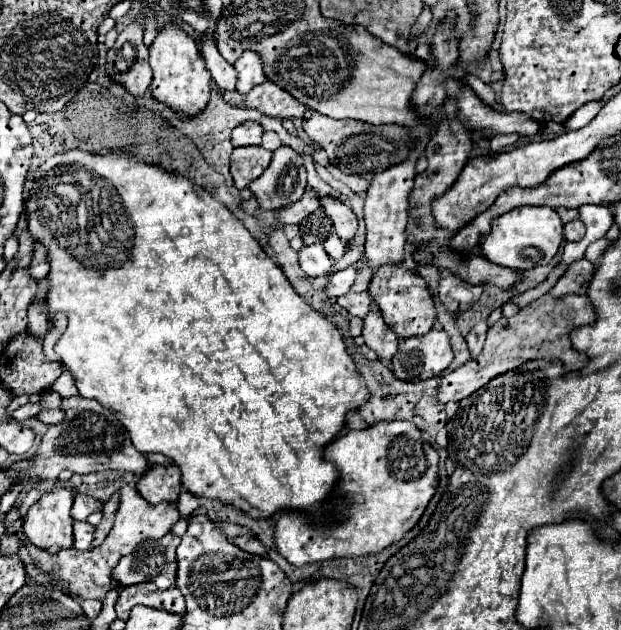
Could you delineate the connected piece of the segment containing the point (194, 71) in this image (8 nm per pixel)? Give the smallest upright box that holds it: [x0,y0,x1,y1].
[149,22,211,116]

